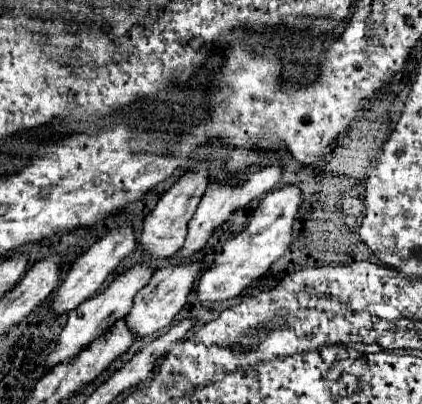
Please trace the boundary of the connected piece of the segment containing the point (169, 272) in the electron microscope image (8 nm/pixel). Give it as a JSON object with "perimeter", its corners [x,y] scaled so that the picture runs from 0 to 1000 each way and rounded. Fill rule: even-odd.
{"perimeter":[[[479,644],[431,649],[431,653],[412,653],[412,658],[393,658],[393,663],[370,668],[355,703],[346,713],[336,713],[336,723],[327,723],[327,733],[318,738],[318,757],[313,757],[308,777],[299,782],[303,812],[318,812],[322,832],[360,832],[365,822],[403,807],[412,782],[441,752],[441,738],[455,723],[460,698],[479,673],[483,673],[483,649]]]}

